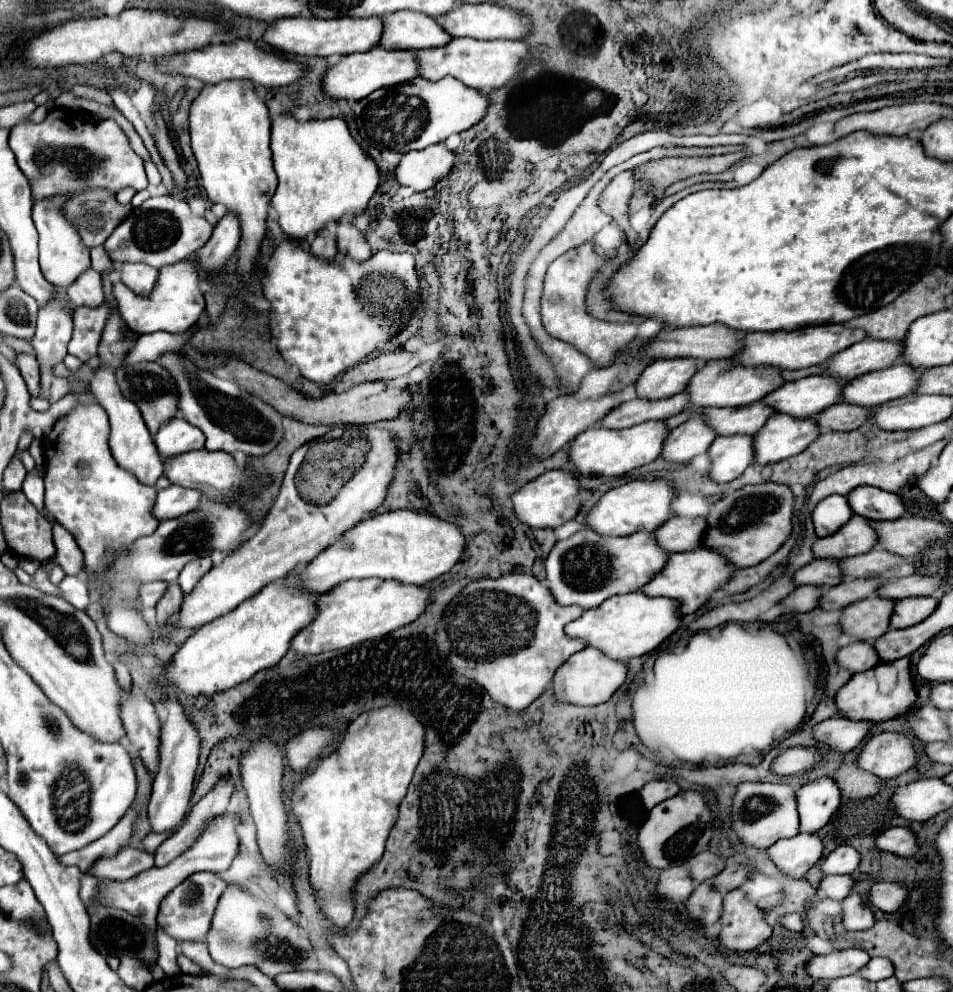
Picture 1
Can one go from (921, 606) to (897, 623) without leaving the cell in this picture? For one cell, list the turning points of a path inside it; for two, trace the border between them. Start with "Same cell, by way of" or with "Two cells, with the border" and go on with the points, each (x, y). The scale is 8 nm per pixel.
Same cell, by way of (909, 609), (900, 623)

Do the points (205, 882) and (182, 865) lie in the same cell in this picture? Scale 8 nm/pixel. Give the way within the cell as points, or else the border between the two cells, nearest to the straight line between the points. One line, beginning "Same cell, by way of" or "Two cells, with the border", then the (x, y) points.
Two cells, with the border (157, 924), (157, 914), (159, 913), (162, 899), (174, 887), (183, 883), (184, 879), (187, 879), (194, 873), (204, 871), (224, 875)

